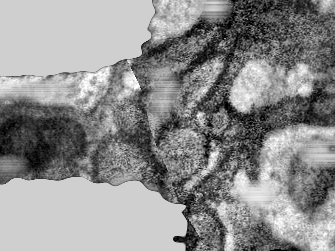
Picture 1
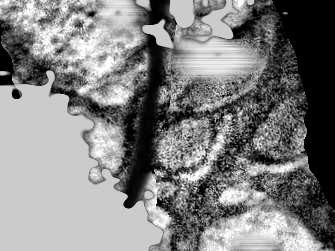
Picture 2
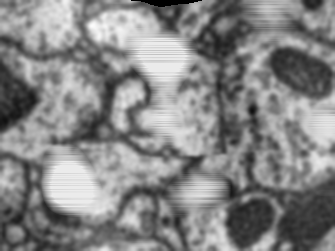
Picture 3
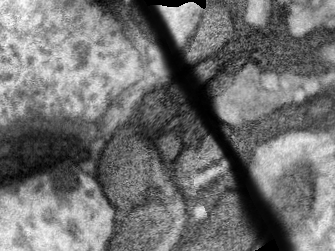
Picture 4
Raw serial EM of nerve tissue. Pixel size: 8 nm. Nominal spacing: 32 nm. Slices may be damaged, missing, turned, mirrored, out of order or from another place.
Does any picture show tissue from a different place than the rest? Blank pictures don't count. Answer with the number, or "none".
3

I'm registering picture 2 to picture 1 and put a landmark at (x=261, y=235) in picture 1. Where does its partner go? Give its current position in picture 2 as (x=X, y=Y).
(x=290, y=200)

